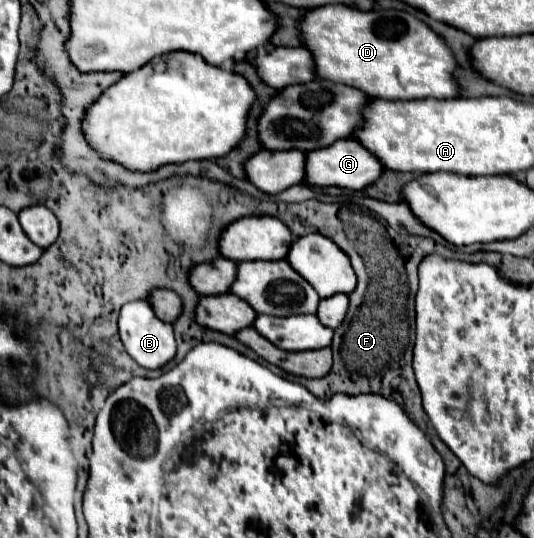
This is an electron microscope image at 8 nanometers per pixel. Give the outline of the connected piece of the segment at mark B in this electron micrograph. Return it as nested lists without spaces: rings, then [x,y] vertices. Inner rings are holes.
[[[135,300],[135,302],[129,302],[121,308],[121,314],[119,314],[119,336],[121,336],[121,342],[127,350],[127,354],[143,368],[147,370],[155,370],[155,368],[161,368],[165,366],[167,362],[171,362],[175,358],[175,350],[177,350],[177,344],[175,344],[175,338],[173,338],[173,328],[171,324],[167,322],[161,322],[153,308],[145,302],[145,300]]]

